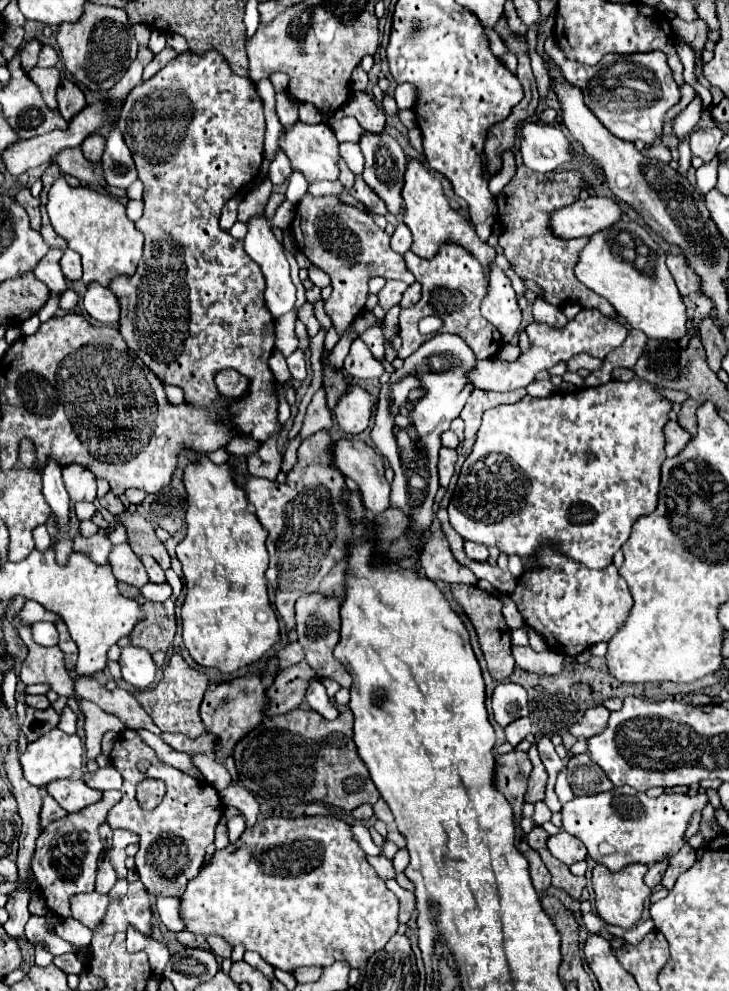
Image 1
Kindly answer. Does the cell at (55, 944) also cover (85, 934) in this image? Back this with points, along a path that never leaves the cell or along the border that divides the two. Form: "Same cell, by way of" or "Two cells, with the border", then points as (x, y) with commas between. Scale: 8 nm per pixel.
Two cells, with the border (53, 927), (53, 931), (60, 938), (69, 942), (72, 946), (76, 946), (76, 948), (83, 947), (85, 949)

